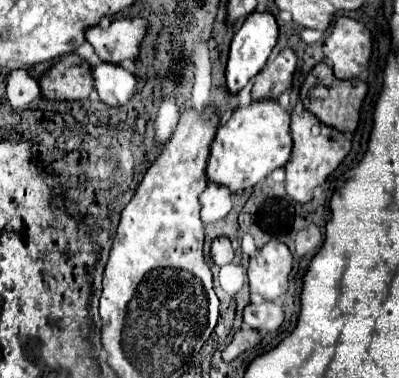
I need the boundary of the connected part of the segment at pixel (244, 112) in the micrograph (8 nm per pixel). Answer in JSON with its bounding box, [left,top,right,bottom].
[208,99,290,193]

